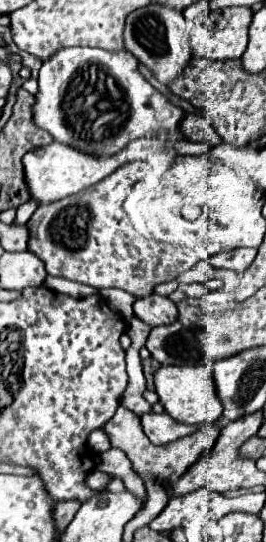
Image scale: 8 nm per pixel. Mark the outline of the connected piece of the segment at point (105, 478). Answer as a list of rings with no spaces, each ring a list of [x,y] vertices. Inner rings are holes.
[[[93,470],[87,478],[87,484],[93,488],[93,490],[103,490],[107,486],[107,482],[111,482],[113,478],[117,476],[111,476],[111,474],[105,474],[105,472],[99,472],[99,470]]]

